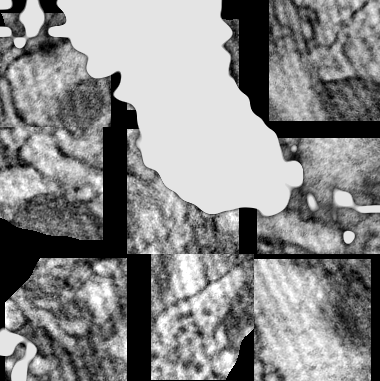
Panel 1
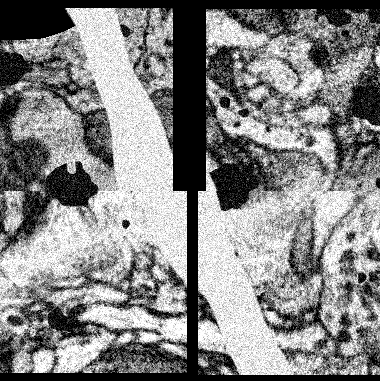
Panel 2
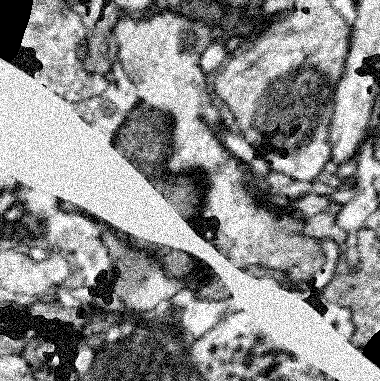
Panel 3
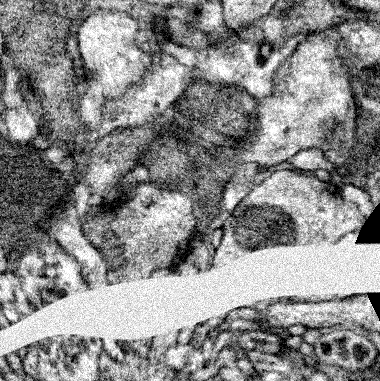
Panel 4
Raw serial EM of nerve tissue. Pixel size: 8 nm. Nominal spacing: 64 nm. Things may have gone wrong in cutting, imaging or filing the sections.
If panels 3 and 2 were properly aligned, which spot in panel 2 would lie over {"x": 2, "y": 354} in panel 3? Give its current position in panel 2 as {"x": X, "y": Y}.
{"x": 375, "y": 58}

